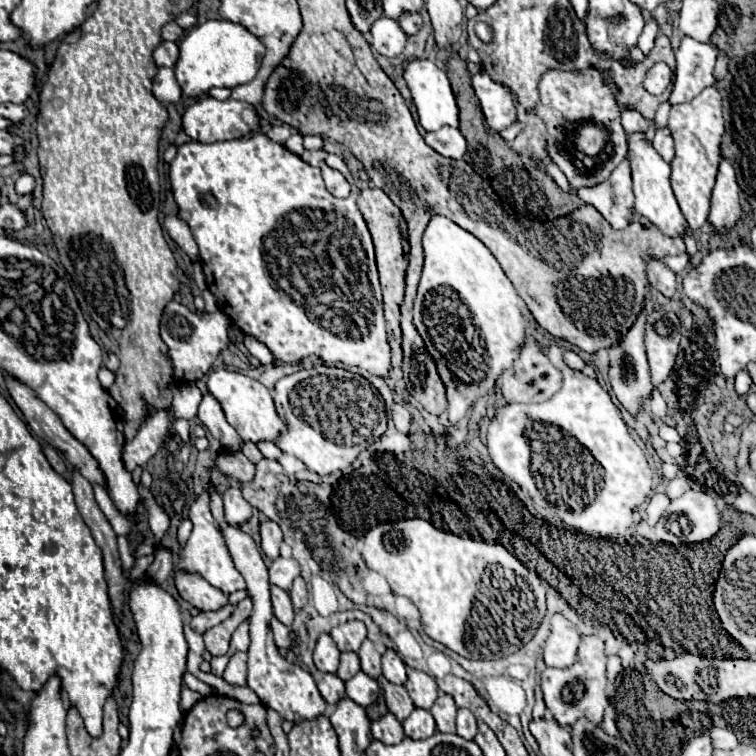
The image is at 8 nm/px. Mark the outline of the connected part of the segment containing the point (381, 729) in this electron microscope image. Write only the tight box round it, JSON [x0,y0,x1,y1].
[371,712,405,744]

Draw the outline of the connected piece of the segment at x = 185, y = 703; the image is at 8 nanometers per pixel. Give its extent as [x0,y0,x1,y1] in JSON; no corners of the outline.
[181,686,203,712]

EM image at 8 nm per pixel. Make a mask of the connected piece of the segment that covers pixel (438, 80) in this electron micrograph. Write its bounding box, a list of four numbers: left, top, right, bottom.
[403,60,459,132]

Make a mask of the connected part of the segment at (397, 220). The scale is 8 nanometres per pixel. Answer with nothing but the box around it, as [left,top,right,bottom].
[357,188,409,367]

